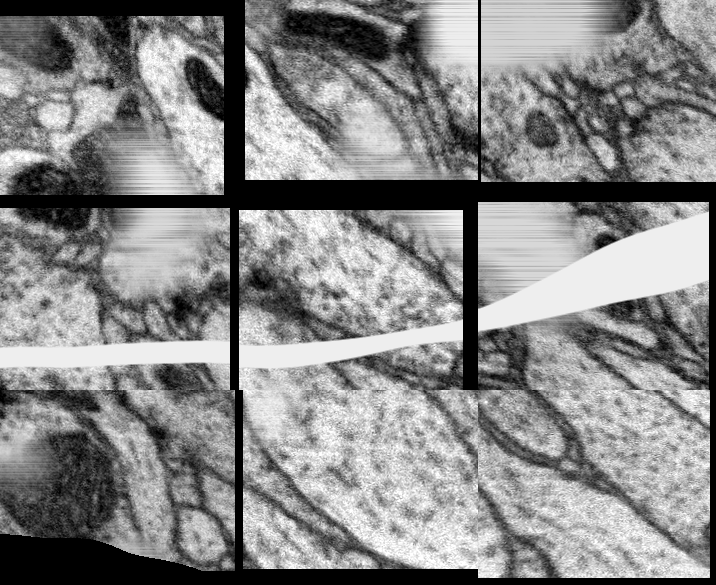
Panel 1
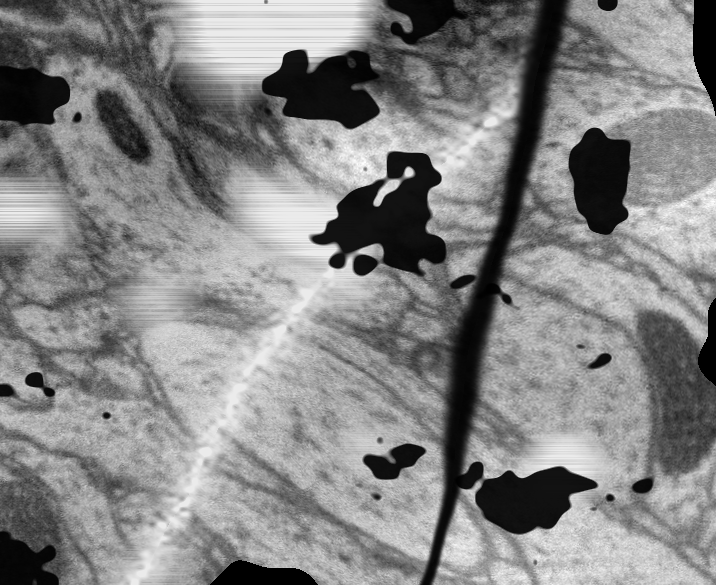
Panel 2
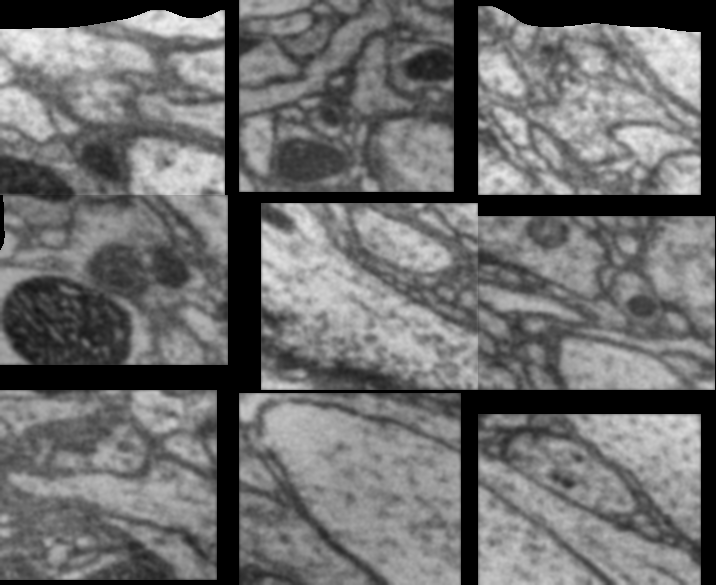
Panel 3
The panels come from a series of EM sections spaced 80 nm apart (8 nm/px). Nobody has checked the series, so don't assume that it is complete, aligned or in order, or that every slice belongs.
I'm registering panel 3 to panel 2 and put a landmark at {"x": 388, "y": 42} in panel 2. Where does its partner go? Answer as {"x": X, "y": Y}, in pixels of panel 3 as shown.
{"x": 487, "y": 99}

